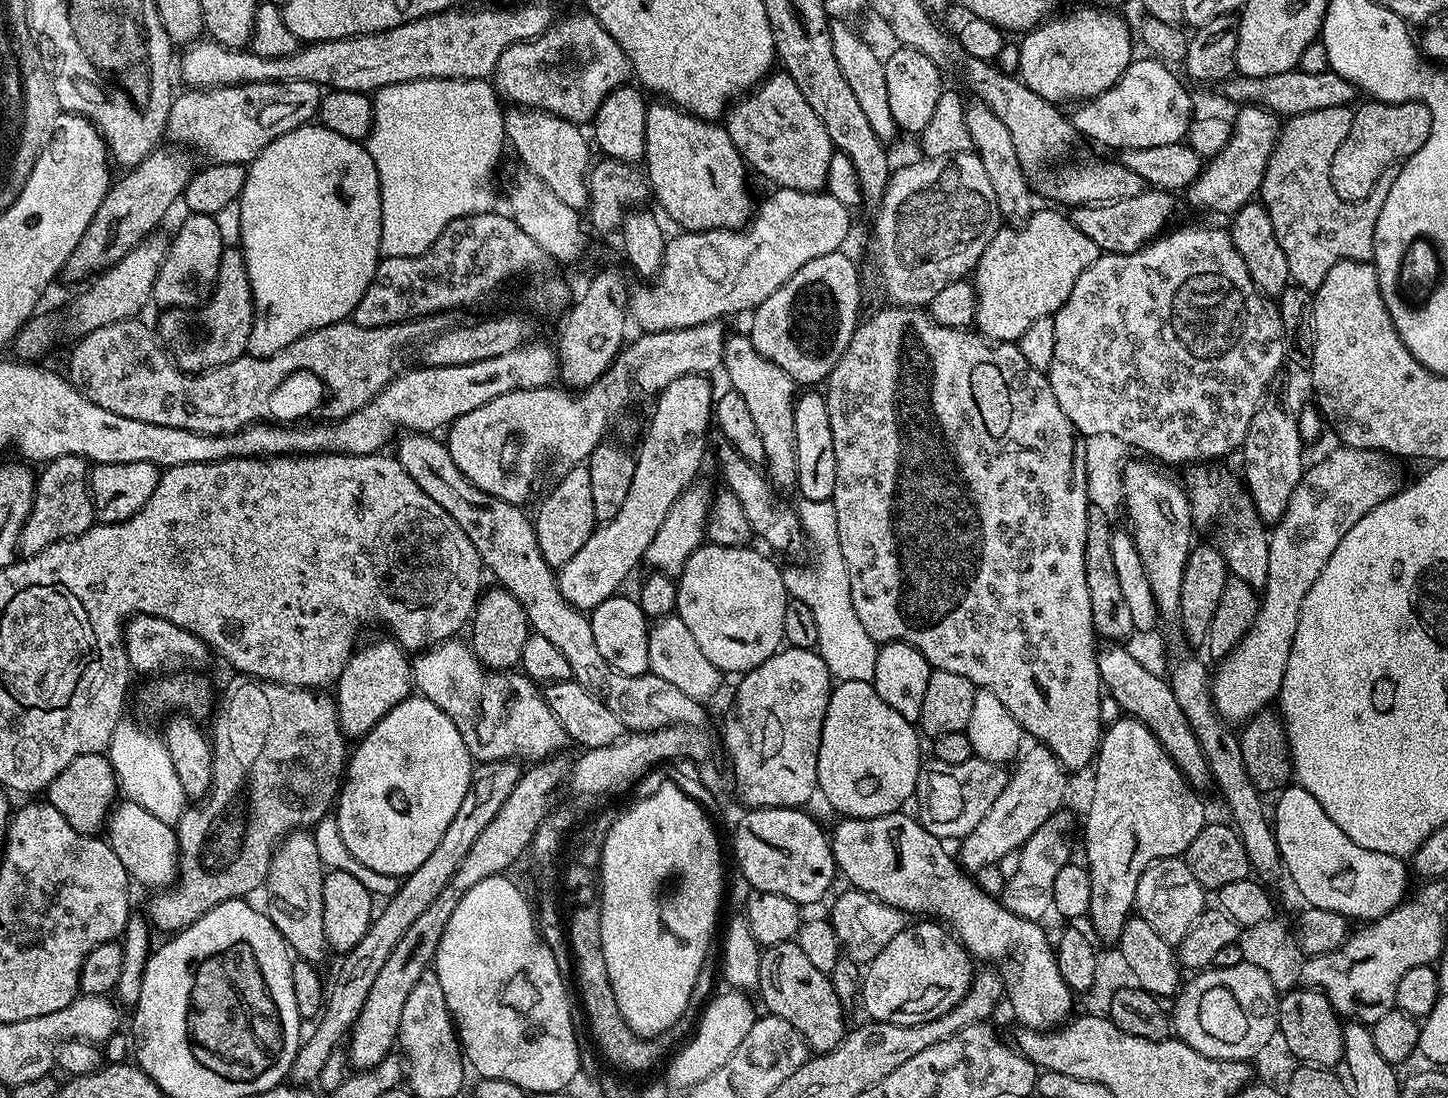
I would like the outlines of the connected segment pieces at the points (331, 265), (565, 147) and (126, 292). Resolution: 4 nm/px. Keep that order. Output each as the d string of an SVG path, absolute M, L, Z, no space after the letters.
M319 122L304 124L300 128L290 130L282 134L258 158L247 165L248 177L244 188L240 192L240 209L242 210L242 234L239 247L242 249L244 259L249 262L260 260L260 268L264 276L257 275L252 286L252 303L256 306L256 316L252 320L252 336L248 340L248 347L253 356L272 356L278 350L290 346L298 338L302 338L307 332L313 332L319 328L325 328L331 324L338 324L347 320L352 311L362 302L362 294L370 286L374 278L374 270L380 265L382 253L380 251L380 235L382 234L382 198L380 197L380 183L378 182L378 170L374 166L374 158L370 158L367 147L361 141L342 138L342 134L334 134L334 130L325 128Z
M524 106L509 107L504 114L504 135L507 143L520 155L520 160L524 163L521 165L538 178L542 178L542 182L546 182L546 186L550 186L550 190L554 190L554 194L558 194L558 198L566 202L566 206L577 210L587 209L590 159L588 160L588 144L580 133L583 131L571 120L564 120L558 114L552 113L551 116L544 111L548 110L529 110Z
M153 234L140 241L130 254L126 254L118 261L101 271L87 285L88 289L69 306L62 316L40 316L34 314L18 330L14 341L15 355L24 362L36 362L59 338L60 333L71 338L79 338L98 330L98 326L106 326L110 322L130 320L141 315L147 304L153 303L152 287L158 278L158 270L168 253L169 241L163 240L160 234Z

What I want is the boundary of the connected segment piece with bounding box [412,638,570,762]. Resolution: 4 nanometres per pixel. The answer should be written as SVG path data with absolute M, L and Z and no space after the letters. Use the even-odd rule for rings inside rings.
M453 638L423 649L412 660L412 678L419 695L428 699L436 707L440 707L458 728L466 750L473 761L485 760L517 760L520 762L539 762L550 756L563 753L564 747L570 744L562 722L550 710L547 699L536 693L537 685L527 676L516 670L493 672L478 662L471 647L460 638Z

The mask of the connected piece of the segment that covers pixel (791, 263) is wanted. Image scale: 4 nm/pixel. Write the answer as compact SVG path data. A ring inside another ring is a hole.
M776 188L761 204L759 201L752 219L739 230L710 228L706 232L681 231L680 236L674 237L673 240L671 237L664 245L664 259L661 260L659 269L655 273L654 279L656 281L649 288L638 289L629 300L626 300L627 311L630 313L631 319L632 316L636 319L637 326L644 332L665 332L675 328L689 328L705 324L710 320L720 320L725 318L724 316L732 316L735 312L751 313L762 302L766 302L766 298L770 298L770 294L774 294L774 290L778 290L794 274L798 274L798 270L802 270L802 266L806 266L806 262L814 262L814 258L822 258L822 254L841 251L845 247L843 245L844 239L848 236L848 216L850 216L849 208L842 206L842 202L838 202L838 198L828 195L827 191L803 192L789 188Z

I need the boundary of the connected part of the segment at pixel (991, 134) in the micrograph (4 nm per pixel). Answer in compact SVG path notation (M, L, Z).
M975 98L967 101L964 121L968 127L971 147L980 157L982 166L986 166L986 178L990 178L990 186L994 186L996 206L1001 217L1008 222L1027 220L1033 212L1037 211L1038 204L1032 201L1034 188L1018 162L1014 150L1014 138L1010 138L1010 130L1006 130L1002 118L998 118L998 114L990 110L990 106L986 106L981 100Z

